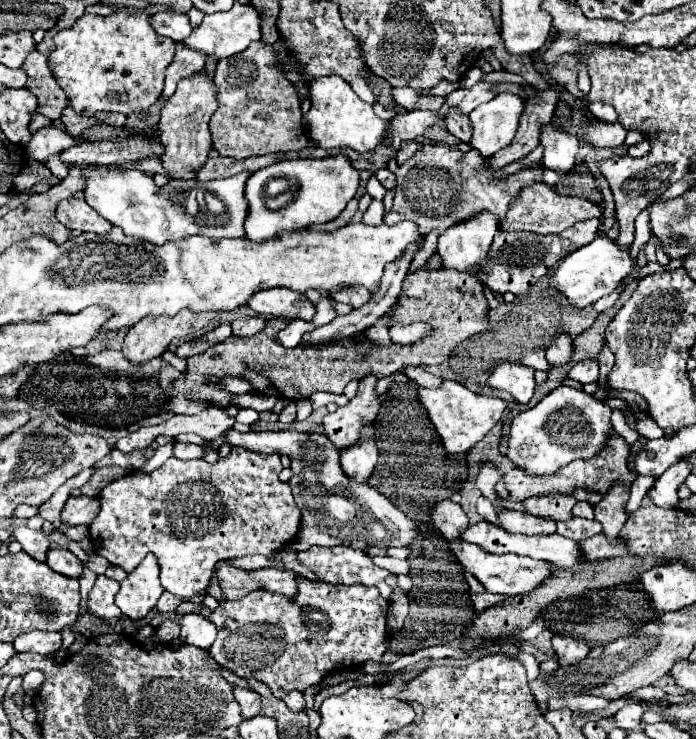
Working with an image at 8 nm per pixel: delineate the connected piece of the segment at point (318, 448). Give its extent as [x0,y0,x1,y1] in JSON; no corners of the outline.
[204,430,422,550]

